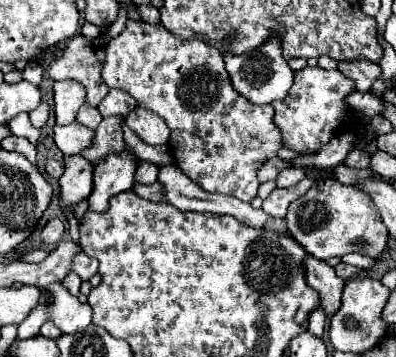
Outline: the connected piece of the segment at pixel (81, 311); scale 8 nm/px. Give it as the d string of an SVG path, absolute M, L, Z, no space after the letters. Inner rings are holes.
M50 283L40 289L40 303L30 311L30 315L18 325L16 339L30 339L38 333L44 321L52 321L62 333L78 333L80 329L92 323L90 305L80 303L70 295L62 283ZM46 297L52 297L52 303L46 305Z

